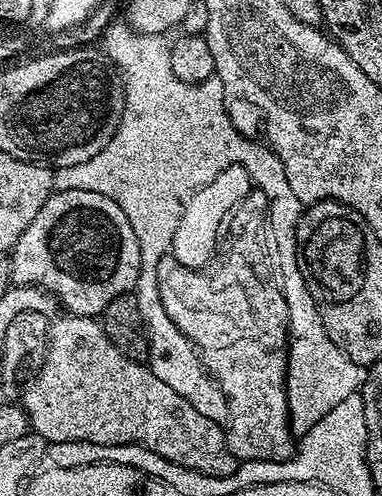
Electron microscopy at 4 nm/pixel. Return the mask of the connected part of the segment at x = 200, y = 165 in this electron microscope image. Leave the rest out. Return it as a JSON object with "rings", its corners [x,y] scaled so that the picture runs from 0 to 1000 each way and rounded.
{"rings":[[[291,44],[277,50],[267,67],[267,103],[296,129],[304,131],[306,145],[314,147],[325,165],[325,220],[314,238],[314,252],[298,262],[298,270],[277,294],[267,302],[257,302],[257,310],[246,310],[246,319],[225,319],[225,327],[204,327],[204,335],[173,335],[170,339],[147,339],[141,347],[141,371],[149,381],[202,379],[204,383],[254,385],[257,391],[272,391],[280,399],[293,399],[298,407],[319,419],[330,438],[340,444],[343,462],[351,464],[351,480],[361,480],[361,504],[366,506],[366,550],[351,583],[351,595],[361,609],[361,625],[372,633],[372,649],[377,651],[377,667],[387,681],[387,716],[382,732],[398,750],[424,770],[435,770],[435,778],[448,778],[463,794],[476,794],[476,802],[487,802],[487,810],[497,810],[497,819],[508,819],[508,827],[518,827],[518,835],[531,835],[539,843],[550,843],[560,853],[584,857],[597,837],[597,813],[586,808],[586,796],[576,790],[576,780],[565,776],[565,768],[539,754],[539,744],[529,732],[526,712],[487,681],[487,673],[476,673],[476,665],[466,665],[466,657],[455,657],[455,649],[445,649],[445,633],[435,633],[435,625],[419,621],[411,611],[406,567],[401,565],[401,540],[408,538],[408,520],[419,508],[432,506],[432,494],[450,480],[450,460],[461,460],[461,435],[471,435],[471,411],[482,411],[482,403],[492,403],[492,387],[503,387],[503,379],[524,379],[524,371],[534,371],[534,363],[555,363],[555,347],[576,347],[576,339],[586,339],[586,331],[597,331],[597,323],[639,323],[644,343],[660,355],[660,369],[686,393],[702,403],[702,466],[715,486],[733,484],[733,508],[720,518],[717,532],[733,538],[733,556],[728,548],[728,565],[743,583],[743,607],[754,619],[754,851],[777,881],[801,877],[819,869],[840,851],[843,843],[853,843],[864,835],[864,827],[874,827],[874,819],[885,819],[885,810],[916,802],[916,794],[942,790],[953,778],[953,762],[958,742],[950,734],[929,734],[893,702],[874,698],[874,690],[864,690],[864,673],[853,673],[853,657],[843,657],[843,633],[832,633],[832,617],[822,609],[822,601],[812,593],[812,585],[801,577],[801,569],[785,550],[785,528],[775,520],[775,458],[785,446],[791,413],[785,401],[770,391],[770,383],[759,377],[759,365],[749,359],[749,343],[738,325],[723,317],[723,308],[688,288],[668,290],[660,282],[647,282],[641,268],[607,248],[607,240],[597,234],[597,220],[586,216],[586,183],[581,181],[581,165],[563,157],[547,157],[521,163],[510,169],[492,169],[476,157],[466,157],[466,149],[455,149],[455,133],[445,133],[445,89],[427,71],[406,73],[403,69],[377,69],[359,65],[343,48],[332,44]]]}

